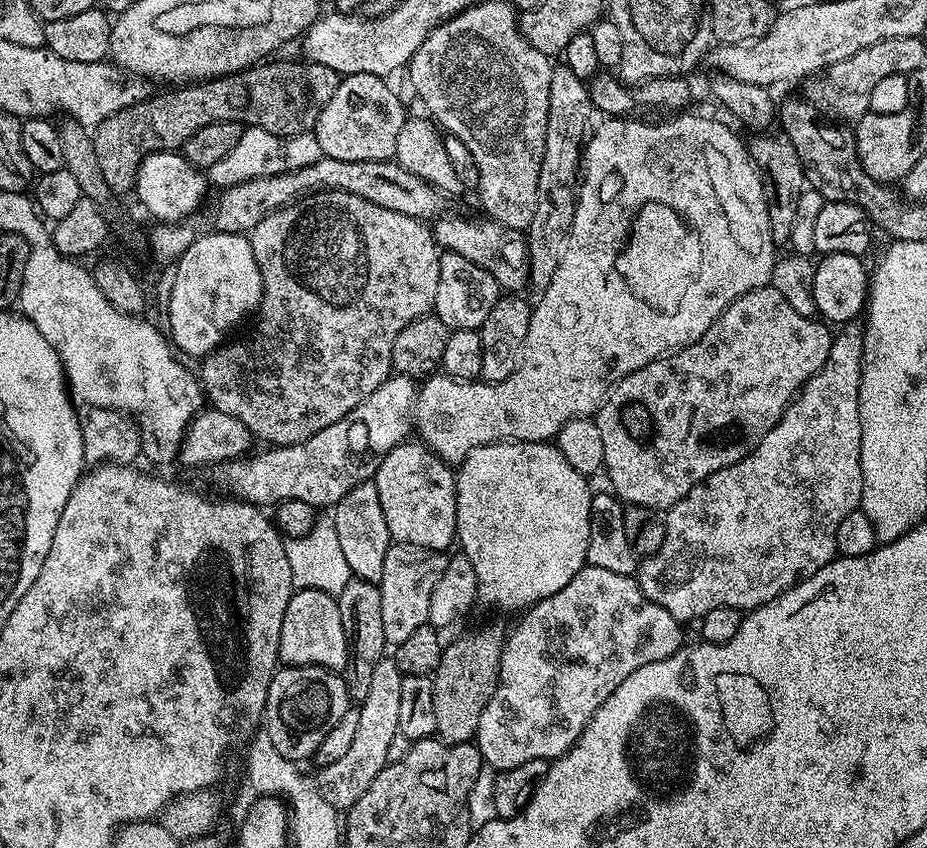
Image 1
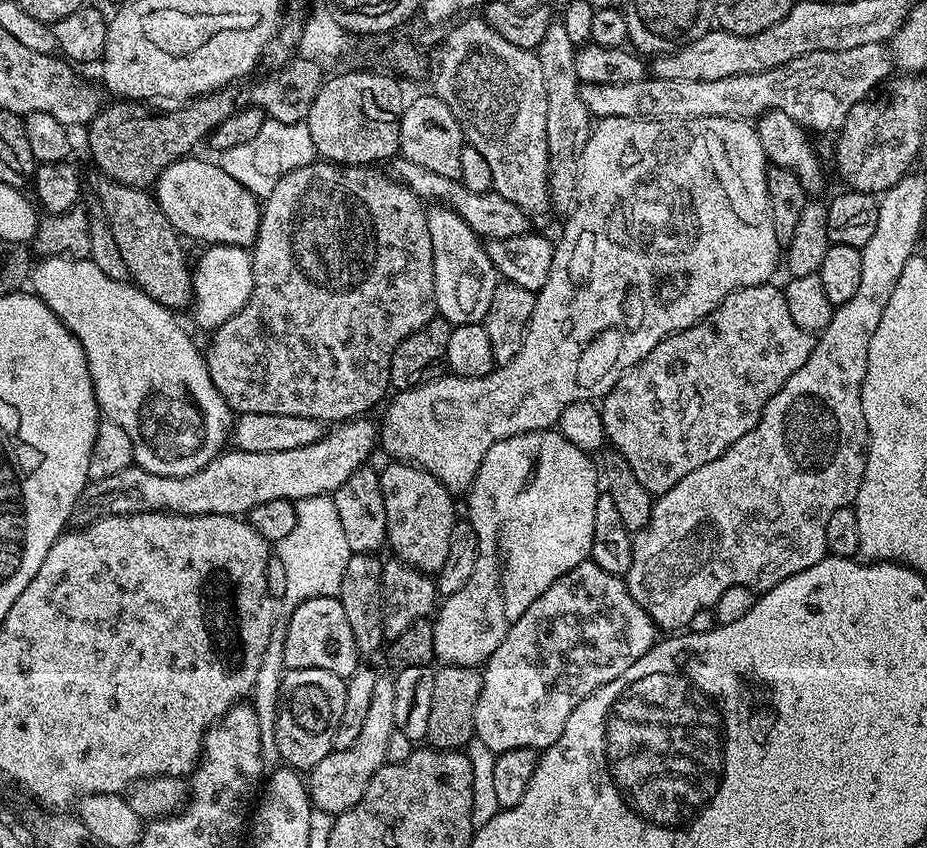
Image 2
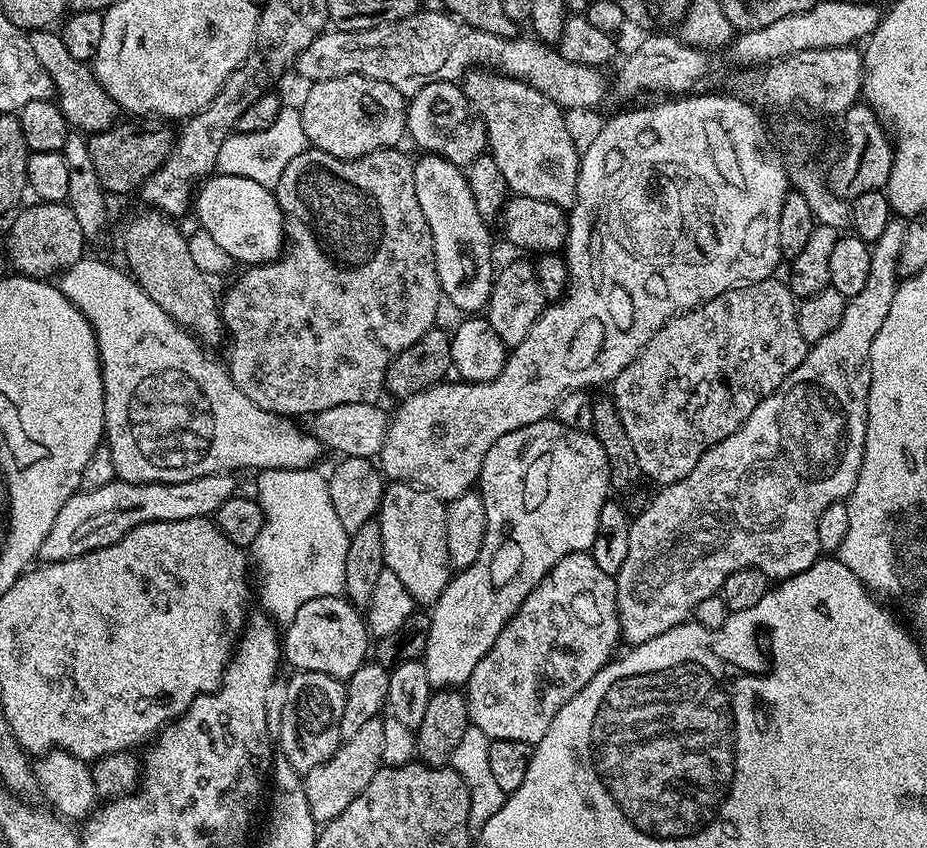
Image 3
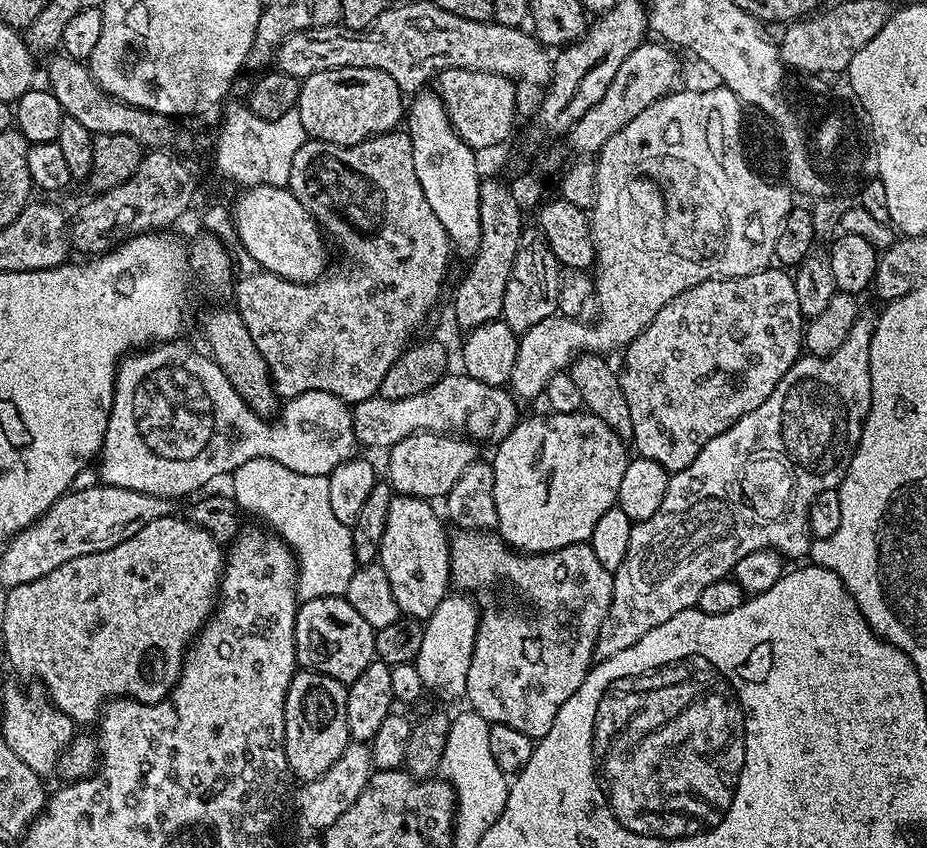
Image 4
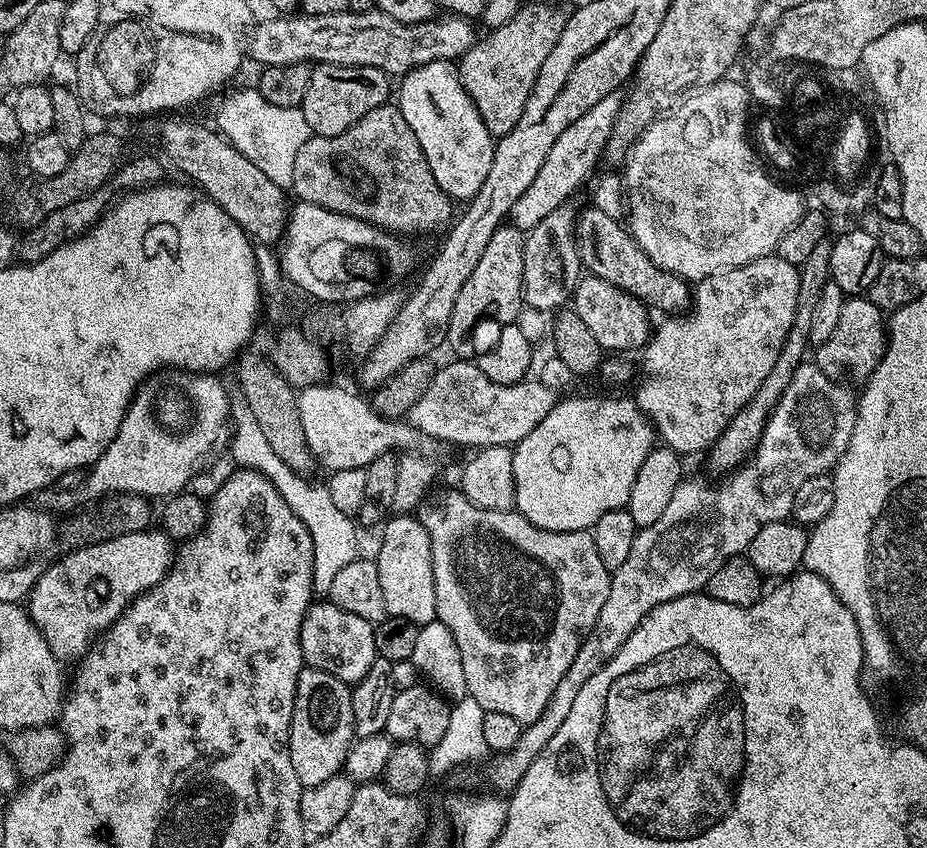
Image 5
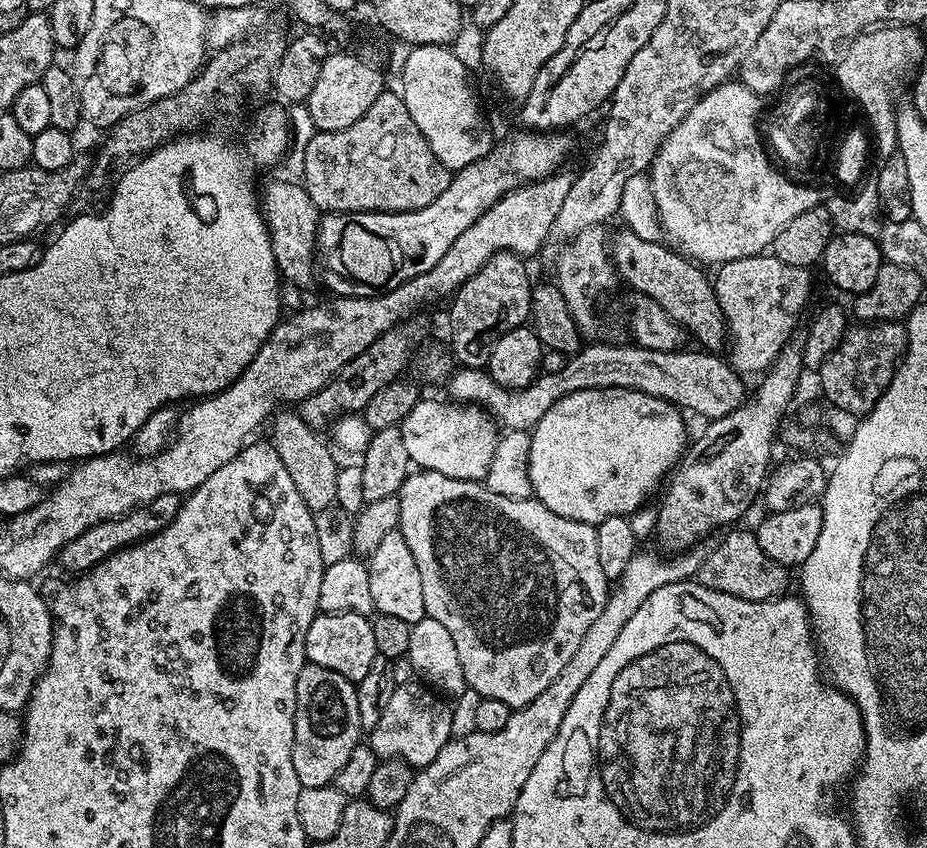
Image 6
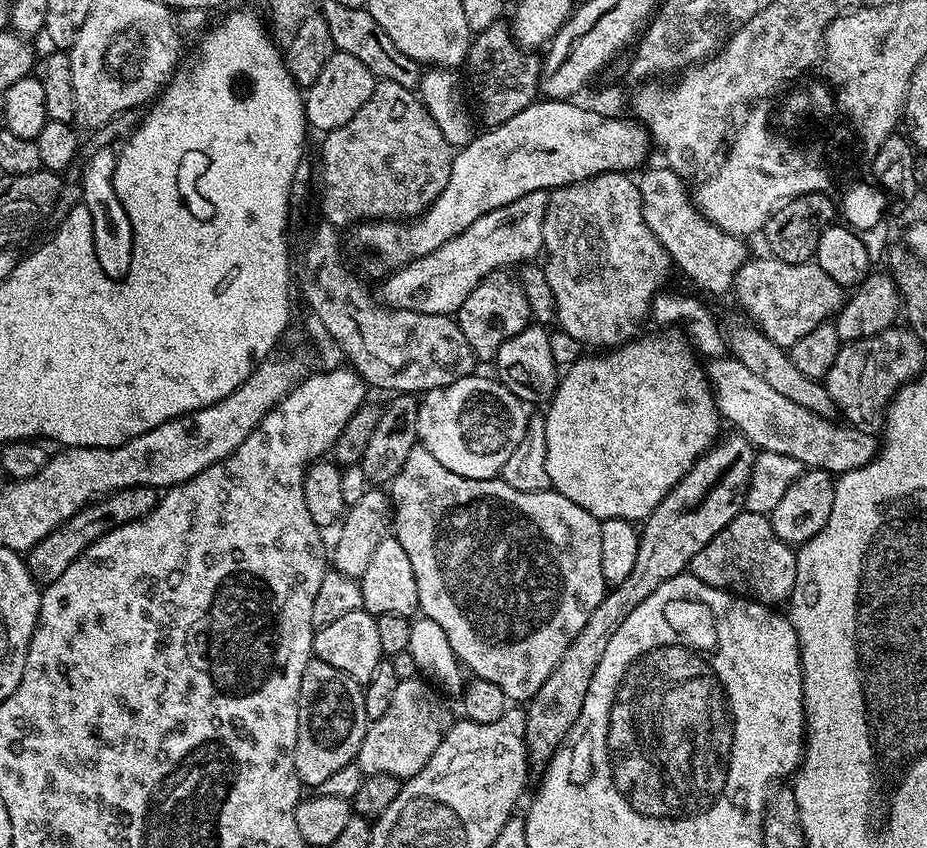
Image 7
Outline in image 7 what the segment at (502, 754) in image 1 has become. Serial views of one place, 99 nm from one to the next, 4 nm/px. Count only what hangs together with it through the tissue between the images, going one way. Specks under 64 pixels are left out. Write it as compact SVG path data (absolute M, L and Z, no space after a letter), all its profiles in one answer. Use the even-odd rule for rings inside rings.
M415 446L410 450L401 470L391 480L390 508L394 513L395 538L398 542L402 542L402 550L406 550L406 555L410 558L410 567L414 569L414 582L418 586L419 611L423 619L433 620L438 622L438 626L442 626L454 654L469 673L472 671L471 675L475 679L494 682L494 686L498 686L498 690L502 690L502 694L507 696L509 701L531 700L534 694L538 694L542 682L550 678L554 666L562 662L562 654L566 654L570 642L578 638L582 626L586 626L586 618L594 614L598 602L602 602L604 597L606 585L602 578L601 521L594 514L590 514L590 510L582 510L578 502L570 502L570 498L558 494L555 490L546 492L514 490L514 486L510 486L502 478L479 480L452 473L442 466L433 454L430 454L430 450L421 446Z

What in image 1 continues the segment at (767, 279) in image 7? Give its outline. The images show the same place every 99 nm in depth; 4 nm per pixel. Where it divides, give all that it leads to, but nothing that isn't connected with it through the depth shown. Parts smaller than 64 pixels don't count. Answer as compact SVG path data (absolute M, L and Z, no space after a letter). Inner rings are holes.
M771 286L756 288L753 292L742 294L736 299L712 323L710 330L706 330L706 334L702 334L702 338L698 338L698 342L688 344L685 348L667 356L662 356L660 359L647 364L646 367L640 368L637 372L631 372L629 376L622 378L608 391L608 397L600 405L594 416L598 430L602 430L603 471L608 472L608 480L612 483L610 485L611 491L625 505L636 505L653 510L667 510L673 504L678 503L683 496L690 494L690 490L694 486L698 486L706 478L710 478L710 474L714 474L718 470L726 470L726 466L734 466L734 462L738 462L743 456L753 452L756 443L782 418L789 402L804 387L804 383L826 362L834 339L833 333L831 331L828 333L828 331L830 331L830 328L827 323L811 316L798 314L798 310L794 310L794 306L790 306L790 302L786 302L786 298L782 298L782 294L778 294L776 288Z

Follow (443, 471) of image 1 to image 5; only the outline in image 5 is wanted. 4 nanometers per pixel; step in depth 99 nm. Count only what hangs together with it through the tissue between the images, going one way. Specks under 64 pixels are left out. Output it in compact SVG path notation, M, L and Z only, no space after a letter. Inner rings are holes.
M412 514L389 515L383 521L383 528L380 549L374 553L374 559L388 615L406 618L421 626L433 623L436 620L436 603L430 534L426 532L420 519Z

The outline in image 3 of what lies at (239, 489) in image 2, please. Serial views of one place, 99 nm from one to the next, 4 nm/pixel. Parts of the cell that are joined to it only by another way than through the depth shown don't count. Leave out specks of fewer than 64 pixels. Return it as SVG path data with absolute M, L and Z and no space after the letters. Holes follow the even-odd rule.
M227 472L206 474L197 480L186 482L146 482L135 484L119 478L106 486L98 486L98 490L75 492L58 510L58 518L54 518L54 526L50 526L50 534L46 534L46 542L42 542L39 559L46 564L62 562L70 558L78 558L87 552L110 546L118 542L130 530L150 522L178 522L186 518L211 517L231 496L237 495L235 475Z

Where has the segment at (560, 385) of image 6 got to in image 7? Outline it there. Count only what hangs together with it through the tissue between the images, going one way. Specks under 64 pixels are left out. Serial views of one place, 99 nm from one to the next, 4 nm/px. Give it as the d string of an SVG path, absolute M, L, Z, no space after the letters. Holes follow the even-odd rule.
M725 354L707 361L706 375L716 398L716 409L721 417L733 424L760 452L786 454L786 458L798 458L805 469L823 468L833 474L858 470L875 458L878 440L871 432L860 432L847 422L833 422L790 402L783 394L777 394L758 374L750 374L747 366Z

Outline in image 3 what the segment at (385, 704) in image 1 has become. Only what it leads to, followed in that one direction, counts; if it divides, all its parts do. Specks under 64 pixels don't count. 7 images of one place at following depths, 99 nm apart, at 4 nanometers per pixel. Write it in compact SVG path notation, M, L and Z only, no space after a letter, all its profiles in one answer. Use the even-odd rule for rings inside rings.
M380 716L370 718L370 722L360 727L349 740L343 741L335 754L326 762L314 766L314 770L303 773L304 789L306 790L306 802L310 806L310 814L314 814L317 825L329 824L378 774L378 770L384 764L384 744L387 736L383 729L384 721Z

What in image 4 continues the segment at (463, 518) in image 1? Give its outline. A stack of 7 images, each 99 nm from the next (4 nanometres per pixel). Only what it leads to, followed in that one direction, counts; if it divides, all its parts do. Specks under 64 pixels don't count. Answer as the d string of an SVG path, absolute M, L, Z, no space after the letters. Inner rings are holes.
M581 410L579 412L571 412L570 414L552 412L547 415L536 416L533 420L521 419L514 426L514 430L510 430L510 434L506 434L506 438L495 445L496 453L490 457L490 463L494 470L494 506L498 510L496 528L499 535L504 537L505 543L524 554L553 552L571 544L583 544L591 541L592 531L598 522L598 518L602 518L602 514L606 514L606 510L617 507L618 490L621 485L622 474L625 473L630 459L630 453L628 453L629 445L621 440L618 434L606 422L602 422L601 418L596 417L594 413ZM449 594L424 624L422 650L418 650L414 663L425 689L444 700L463 701L468 695L466 674L472 665L476 629L480 627L480 613L477 605L471 602L467 595Z

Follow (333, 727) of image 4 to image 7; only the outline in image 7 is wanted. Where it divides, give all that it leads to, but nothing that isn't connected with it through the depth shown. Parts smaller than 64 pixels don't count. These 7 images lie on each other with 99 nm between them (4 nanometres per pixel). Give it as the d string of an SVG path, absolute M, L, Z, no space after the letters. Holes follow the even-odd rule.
M311 659L302 674L302 686L298 698L298 742L294 746L294 770L298 774L301 785L317 786L326 781L330 774L342 770L347 764L355 761L358 750L362 746L362 738L366 734L370 721L366 714L364 688L350 674L342 674L342 670L334 670L327 662Z

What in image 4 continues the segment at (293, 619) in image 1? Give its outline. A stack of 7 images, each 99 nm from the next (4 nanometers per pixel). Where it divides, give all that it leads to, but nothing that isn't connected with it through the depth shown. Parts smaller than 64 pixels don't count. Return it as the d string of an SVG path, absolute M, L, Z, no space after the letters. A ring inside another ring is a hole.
M313 596L296 609L296 663L301 669L321 672L347 686L376 659L376 629L350 606L344 596Z

